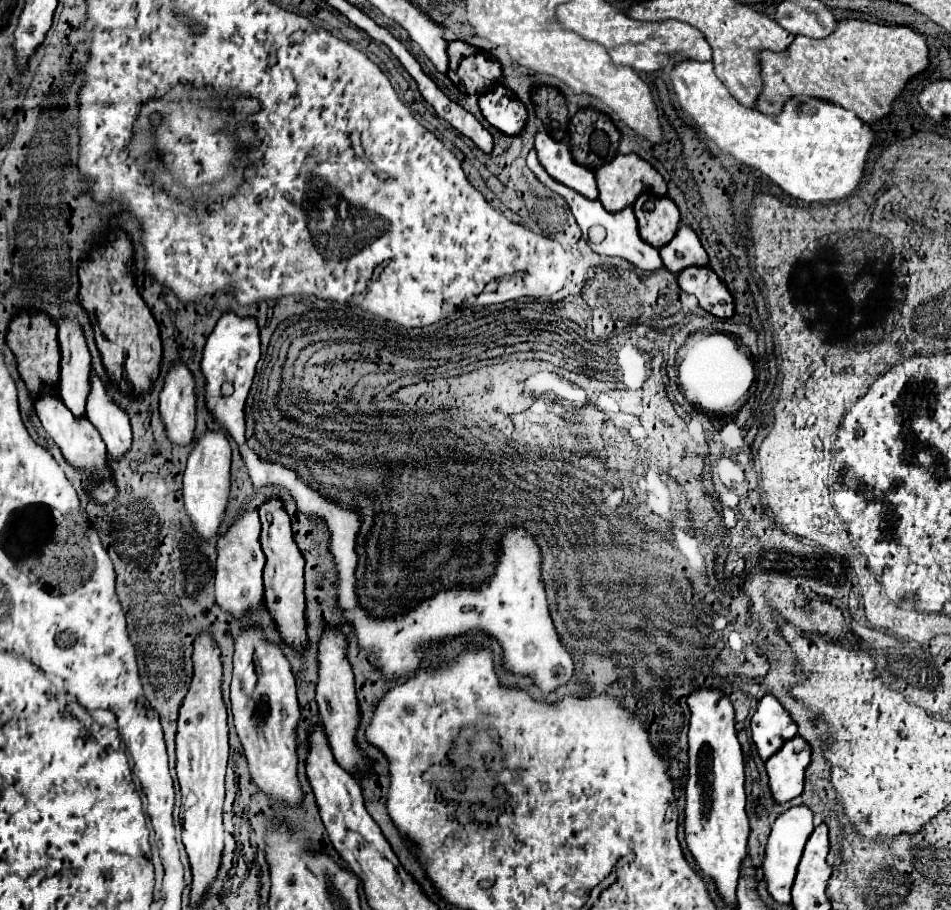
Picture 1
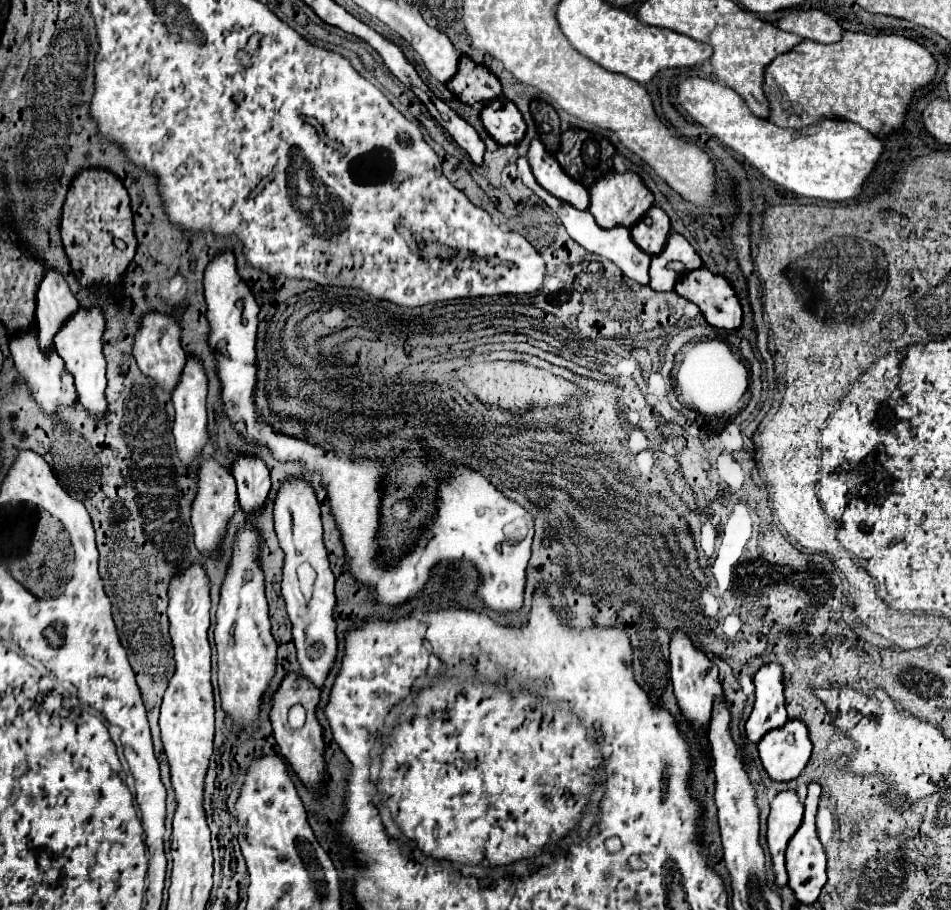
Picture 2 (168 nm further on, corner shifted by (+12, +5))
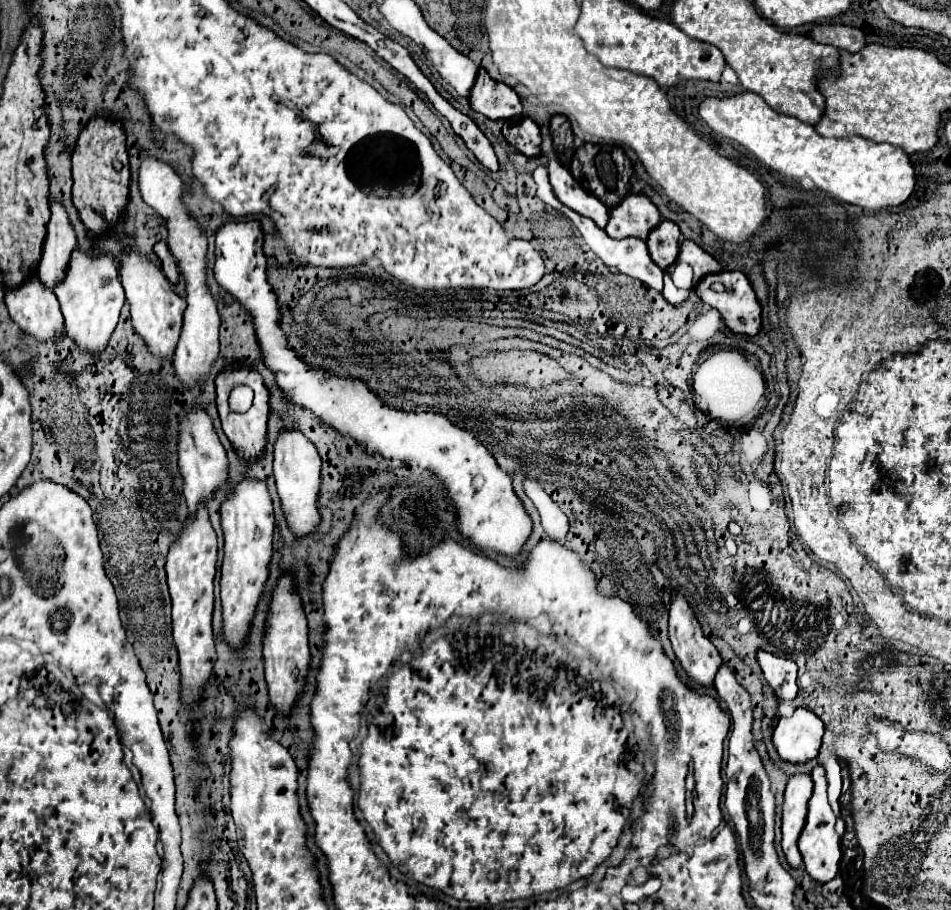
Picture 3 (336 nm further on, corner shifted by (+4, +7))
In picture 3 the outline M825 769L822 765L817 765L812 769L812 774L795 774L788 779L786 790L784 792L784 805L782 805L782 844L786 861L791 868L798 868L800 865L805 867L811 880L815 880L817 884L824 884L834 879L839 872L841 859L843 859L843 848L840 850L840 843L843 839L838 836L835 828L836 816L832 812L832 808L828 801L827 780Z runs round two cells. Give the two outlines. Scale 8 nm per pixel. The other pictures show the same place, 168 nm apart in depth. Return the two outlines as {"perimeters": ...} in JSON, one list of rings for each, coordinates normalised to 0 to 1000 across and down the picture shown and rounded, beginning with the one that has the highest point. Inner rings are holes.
{"perimeters":[[[[859,841],[854,845],[853,855],[855,858],[855,871],[850,884],[848,904],[843,915],[838,923],[839,933],[844,943],[844,953],[853,967],[859,971],[866,971],[877,966],[882,958],[884,944],[886,944],[886,932],[883,934],[883,926],[886,922],[881,919],[878,910],[879,897],[871,880],[870,857],[868,845],[864,841]]],[[[836,851],[829,856],[822,885],[822,927],[826,946],[832,954],[844,951],[838,923],[848,904],[850,884],[855,871],[855,858],[852,852]]]]}

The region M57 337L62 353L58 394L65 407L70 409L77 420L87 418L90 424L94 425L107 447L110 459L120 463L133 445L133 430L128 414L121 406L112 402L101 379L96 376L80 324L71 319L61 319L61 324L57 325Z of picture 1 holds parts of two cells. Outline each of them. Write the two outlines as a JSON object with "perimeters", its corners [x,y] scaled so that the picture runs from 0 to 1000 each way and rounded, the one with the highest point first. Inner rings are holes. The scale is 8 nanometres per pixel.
{"perimeters":[[[[64,351],[64,356],[60,357],[60,370],[65,388],[61,433],[68,447],[74,449],[81,462],[87,462],[90,459],[90,445],[94,440],[98,407],[91,375],[84,356],[75,351]]],[[[97,407],[96,427],[90,445],[90,459],[107,485],[109,485],[116,504],[126,509],[140,489],[140,473],[135,455],[124,444],[118,442],[106,416]]]]}

